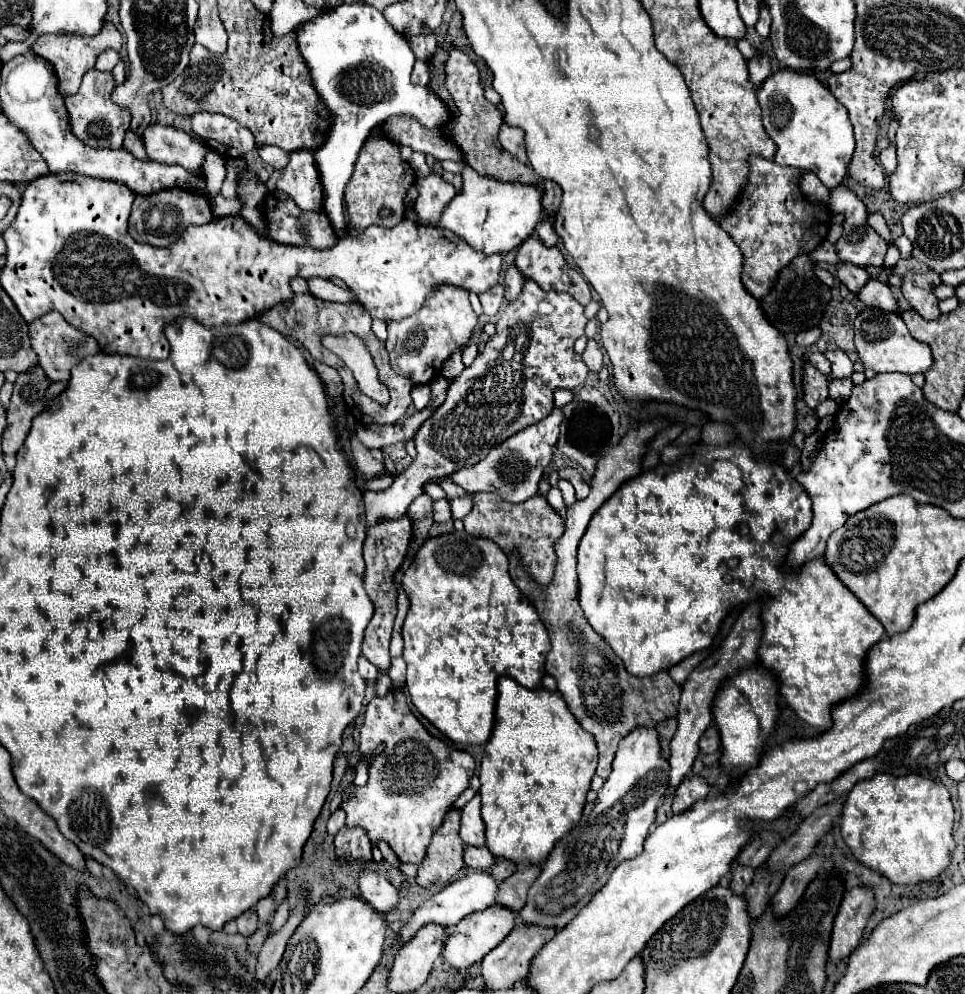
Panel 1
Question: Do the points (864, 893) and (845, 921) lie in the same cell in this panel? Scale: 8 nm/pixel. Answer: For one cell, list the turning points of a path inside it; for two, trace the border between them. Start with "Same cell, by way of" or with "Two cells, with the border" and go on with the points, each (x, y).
Same cell, by way of (845, 905)

